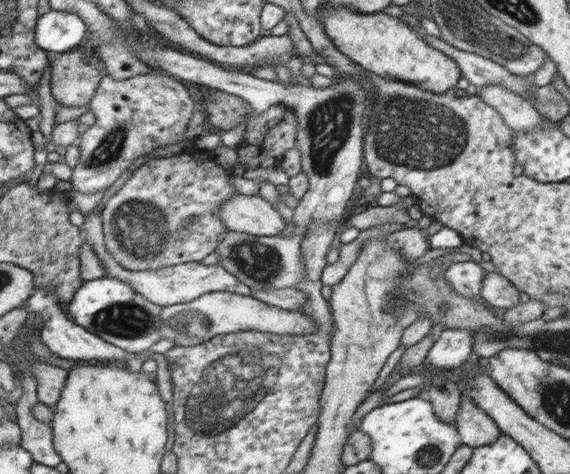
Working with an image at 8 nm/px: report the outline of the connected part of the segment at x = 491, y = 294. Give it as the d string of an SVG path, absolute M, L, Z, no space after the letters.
M495 272L483 273L482 285L477 298L485 300L488 305L499 311L503 308L511 308L518 303L518 290L502 275Z

